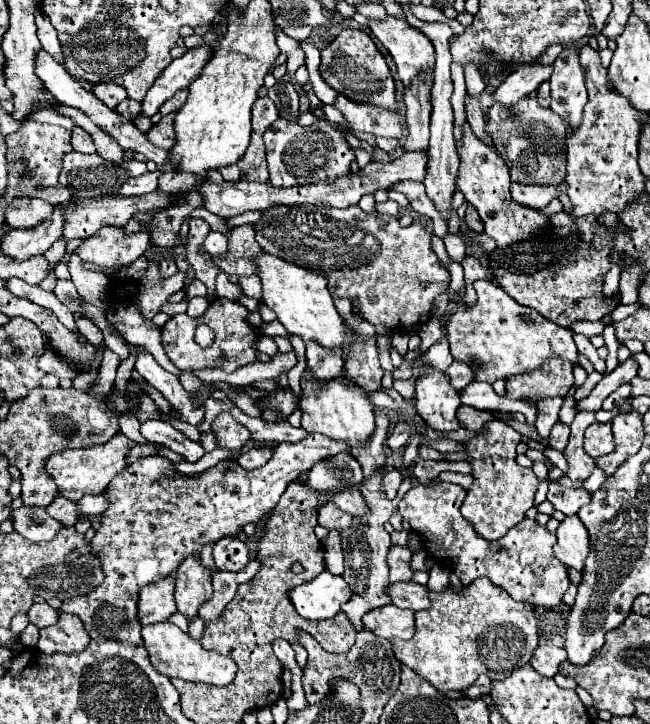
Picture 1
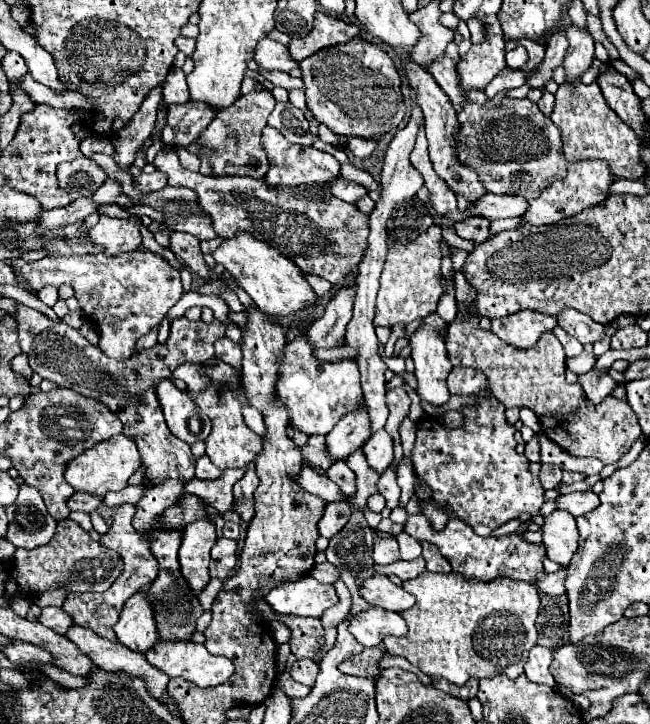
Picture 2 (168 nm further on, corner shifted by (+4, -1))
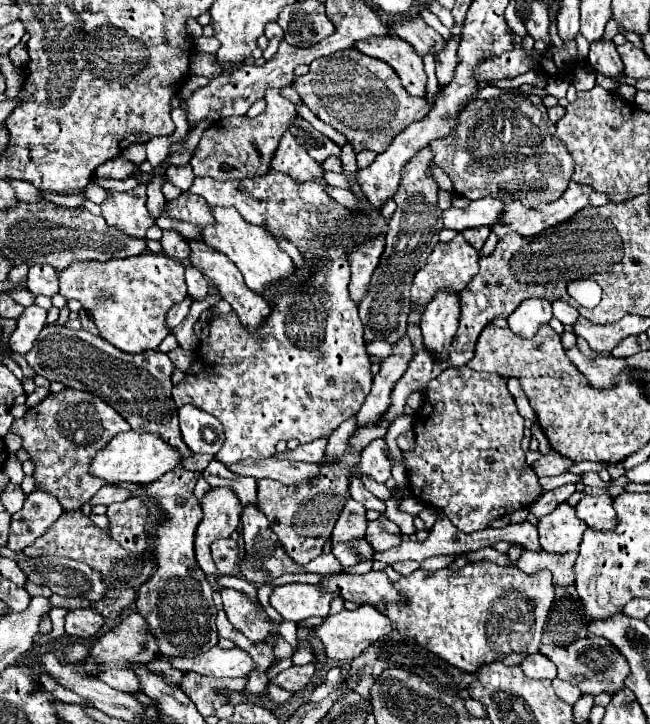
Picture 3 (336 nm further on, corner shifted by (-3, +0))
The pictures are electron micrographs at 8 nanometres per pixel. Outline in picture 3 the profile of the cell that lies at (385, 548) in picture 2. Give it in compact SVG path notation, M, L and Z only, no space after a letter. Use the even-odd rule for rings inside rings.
M380 516L378 520L368 522L366 540L376 552L384 552L398 546L402 542L402 536L400 528L394 522L390 522L386 516Z

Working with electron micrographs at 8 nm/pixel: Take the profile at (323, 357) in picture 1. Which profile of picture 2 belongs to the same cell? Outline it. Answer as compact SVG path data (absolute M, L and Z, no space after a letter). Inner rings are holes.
M353 287L339 289L329 301L321 319L307 329L307 343L313 347L339 347L345 339L345 327L353 311Z

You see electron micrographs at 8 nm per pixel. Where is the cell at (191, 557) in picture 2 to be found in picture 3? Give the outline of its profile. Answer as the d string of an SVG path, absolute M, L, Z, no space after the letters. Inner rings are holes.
M210 488L204 498L200 500L202 504L202 510L204 510L204 518L202 522L198 524L198 530L196 530L196 560L200 564L200 568L206 572L206 574L216 574L216 566L212 562L212 556L210 556L210 544L218 538L228 538L234 530L238 530L240 526L240 500L238 496L234 494L232 488Z

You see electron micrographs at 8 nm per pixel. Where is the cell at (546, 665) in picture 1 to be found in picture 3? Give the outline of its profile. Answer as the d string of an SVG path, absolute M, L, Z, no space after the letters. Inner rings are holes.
M532 654L524 658L520 668L528 678L534 678L534 680L544 680L544 678L554 680L556 678L556 666L542 654Z

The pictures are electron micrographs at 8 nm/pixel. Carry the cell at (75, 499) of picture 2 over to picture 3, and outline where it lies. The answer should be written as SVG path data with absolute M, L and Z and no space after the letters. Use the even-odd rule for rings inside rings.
M108 484L108 486L100 488L90 502L92 502L92 504L104 504L104 506L108 506L108 504L114 504L114 502L124 502L124 500L128 500L128 498L132 498L132 492L130 492L130 490Z

